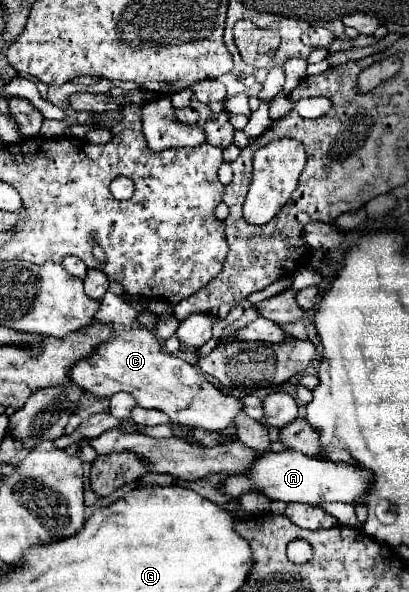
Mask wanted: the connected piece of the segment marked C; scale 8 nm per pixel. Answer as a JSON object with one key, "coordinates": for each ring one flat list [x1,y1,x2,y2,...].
{"coordinates":[[106,293,92,323,108,325,114,333,108,341,102,341,92,355,78,359,72,365,68,373,70,381,96,397,112,397,114,393,126,391,140,407,158,409,170,417,170,423,176,425,218,433,228,429,234,421,234,415,244,411,240,399,222,395,222,391,200,373,200,369,184,359,176,359,174,355,160,351,160,339,146,327,138,325,136,315,138,311,134,305,126,303,114,293]]}

